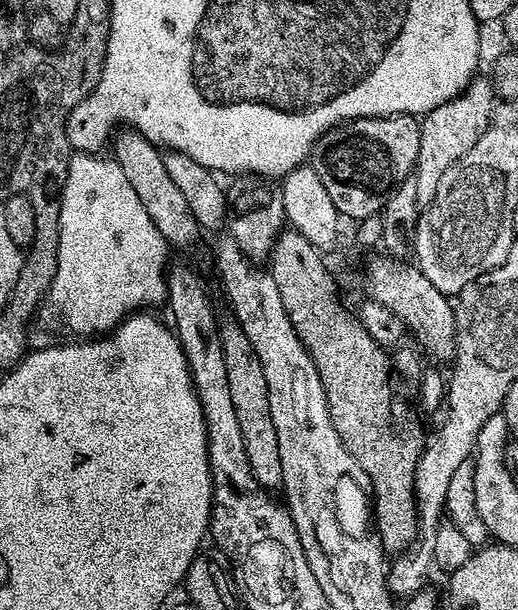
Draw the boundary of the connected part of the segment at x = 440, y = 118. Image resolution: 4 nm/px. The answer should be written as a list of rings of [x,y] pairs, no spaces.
[[[476,78],[471,85],[459,96],[453,97],[449,102],[437,106],[432,112],[422,117],[419,129],[421,130],[421,146],[417,154],[417,162],[413,179],[417,182],[417,202],[421,206],[429,205],[437,194],[437,186],[441,177],[453,162],[457,162],[473,146],[477,146],[477,138],[485,134],[492,127],[491,103],[497,100],[497,92],[490,79]]]

